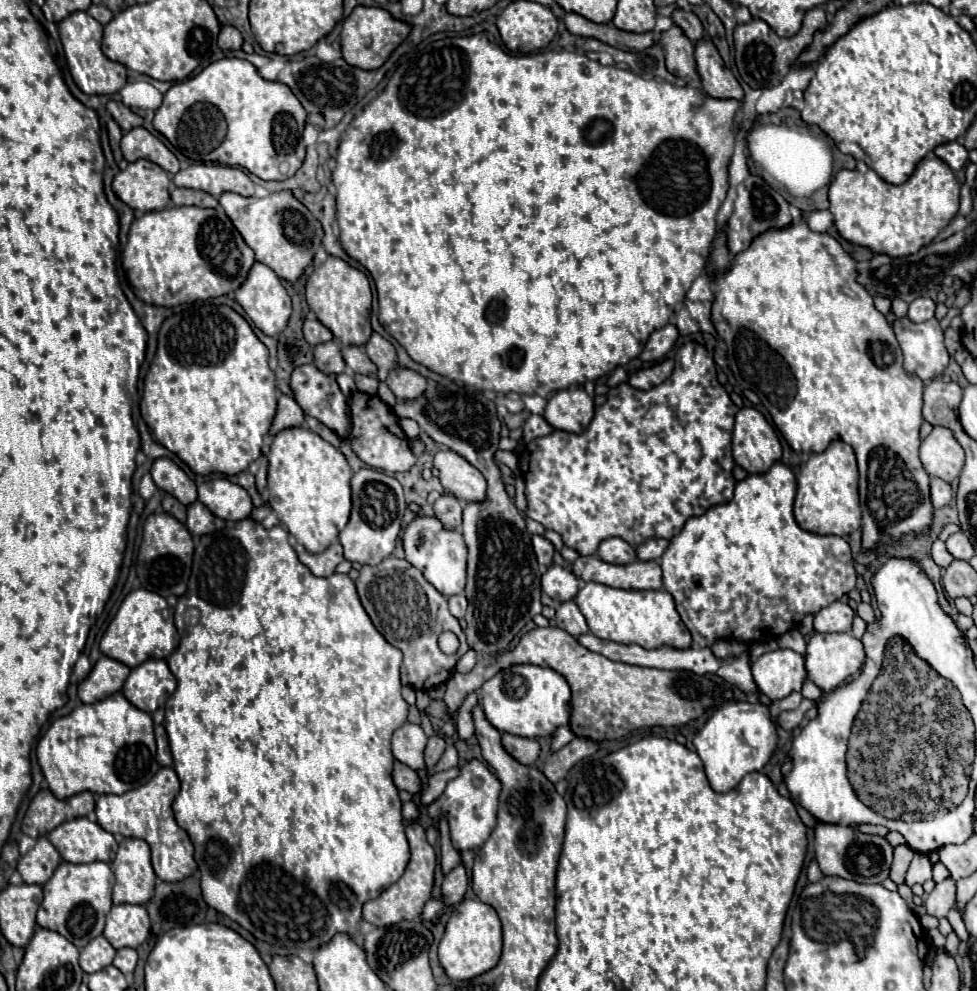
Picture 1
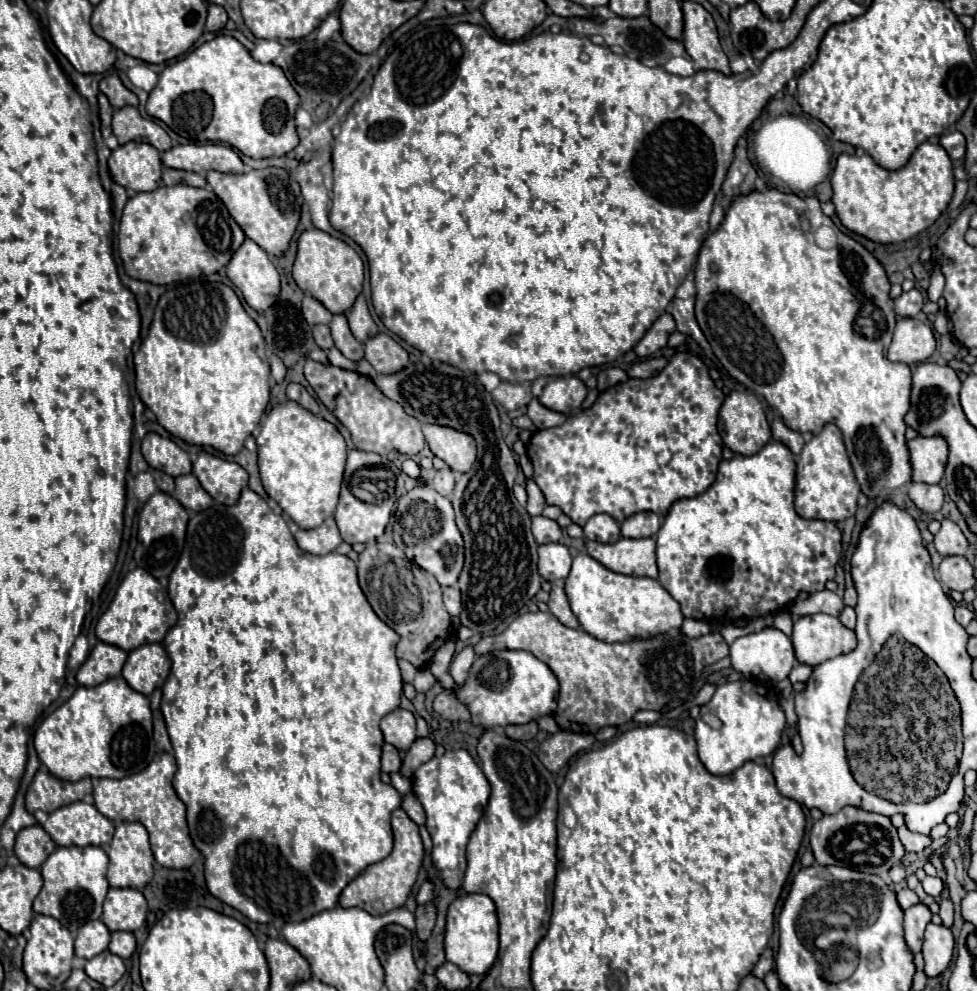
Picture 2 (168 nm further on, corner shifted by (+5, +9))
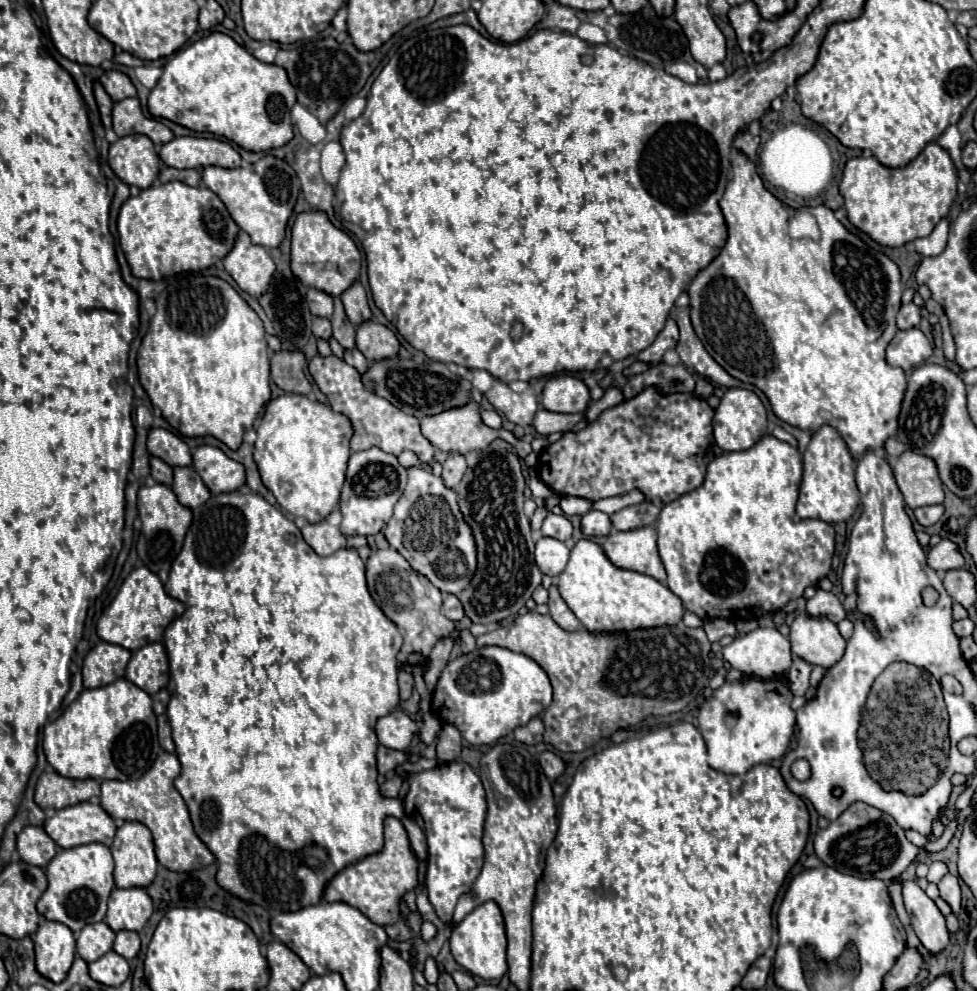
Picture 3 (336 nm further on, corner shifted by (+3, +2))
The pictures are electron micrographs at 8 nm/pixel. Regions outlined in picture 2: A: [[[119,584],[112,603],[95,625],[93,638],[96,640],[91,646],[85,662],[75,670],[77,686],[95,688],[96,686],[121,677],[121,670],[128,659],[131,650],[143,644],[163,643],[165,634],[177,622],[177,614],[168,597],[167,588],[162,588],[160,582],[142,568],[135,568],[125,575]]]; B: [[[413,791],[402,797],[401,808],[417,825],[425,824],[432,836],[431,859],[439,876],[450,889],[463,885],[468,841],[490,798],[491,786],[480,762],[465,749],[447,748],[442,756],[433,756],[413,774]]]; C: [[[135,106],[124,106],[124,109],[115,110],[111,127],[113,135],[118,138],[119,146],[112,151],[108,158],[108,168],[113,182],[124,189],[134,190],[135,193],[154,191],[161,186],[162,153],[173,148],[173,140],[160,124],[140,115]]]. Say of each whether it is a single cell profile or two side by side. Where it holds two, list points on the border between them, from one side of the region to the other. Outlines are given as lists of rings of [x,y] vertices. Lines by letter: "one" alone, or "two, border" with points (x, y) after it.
A: two, border (96, 641), (101, 640), (117, 645), (127, 653)
B: two, border (413, 790), (424, 811), (425, 823)
C: two, border (120, 145), (128, 141), (145, 141), (153, 145), (161, 153)

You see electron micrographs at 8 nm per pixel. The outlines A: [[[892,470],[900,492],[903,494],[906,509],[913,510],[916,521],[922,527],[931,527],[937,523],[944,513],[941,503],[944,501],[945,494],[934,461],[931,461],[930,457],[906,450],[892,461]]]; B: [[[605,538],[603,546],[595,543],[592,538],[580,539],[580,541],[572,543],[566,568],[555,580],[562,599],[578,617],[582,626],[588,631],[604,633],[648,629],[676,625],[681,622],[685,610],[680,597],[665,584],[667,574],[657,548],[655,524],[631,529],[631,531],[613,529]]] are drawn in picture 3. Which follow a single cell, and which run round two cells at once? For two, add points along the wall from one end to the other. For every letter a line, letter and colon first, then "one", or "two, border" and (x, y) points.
A: two, border (940, 504), (927, 504), (912, 509)
B: two, border (603, 546), (605, 554), (616, 565), (629, 570), (644, 572), (664, 583)

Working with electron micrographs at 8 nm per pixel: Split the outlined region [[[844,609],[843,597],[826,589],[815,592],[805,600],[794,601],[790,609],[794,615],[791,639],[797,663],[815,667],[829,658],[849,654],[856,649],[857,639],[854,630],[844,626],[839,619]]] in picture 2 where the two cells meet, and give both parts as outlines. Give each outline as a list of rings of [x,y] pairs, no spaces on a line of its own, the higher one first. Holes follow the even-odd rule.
[[[822,590],[810,595],[807,599],[796,599],[790,609],[794,618],[808,616],[811,614],[829,614],[829,616],[840,617],[845,609],[843,597],[839,597],[831,590]]]
[[[824,613],[794,618],[791,639],[797,663],[812,667],[818,666],[829,658],[849,654],[856,649],[857,645],[856,634],[853,629],[844,626],[839,617]]]

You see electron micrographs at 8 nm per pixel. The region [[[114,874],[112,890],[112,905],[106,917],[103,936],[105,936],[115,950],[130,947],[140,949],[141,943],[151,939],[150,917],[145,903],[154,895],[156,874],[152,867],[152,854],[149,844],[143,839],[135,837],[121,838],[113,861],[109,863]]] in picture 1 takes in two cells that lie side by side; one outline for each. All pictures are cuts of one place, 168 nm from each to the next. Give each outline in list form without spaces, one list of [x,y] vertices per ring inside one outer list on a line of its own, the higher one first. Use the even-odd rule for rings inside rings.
[[[135,837],[121,838],[113,861],[109,863],[114,874],[112,901],[114,904],[132,903],[145,905],[154,895],[156,874],[152,867],[152,854],[149,844]]]
[[[114,904],[106,917],[103,936],[115,950],[130,947],[140,949],[141,943],[151,939],[151,923],[144,905]]]

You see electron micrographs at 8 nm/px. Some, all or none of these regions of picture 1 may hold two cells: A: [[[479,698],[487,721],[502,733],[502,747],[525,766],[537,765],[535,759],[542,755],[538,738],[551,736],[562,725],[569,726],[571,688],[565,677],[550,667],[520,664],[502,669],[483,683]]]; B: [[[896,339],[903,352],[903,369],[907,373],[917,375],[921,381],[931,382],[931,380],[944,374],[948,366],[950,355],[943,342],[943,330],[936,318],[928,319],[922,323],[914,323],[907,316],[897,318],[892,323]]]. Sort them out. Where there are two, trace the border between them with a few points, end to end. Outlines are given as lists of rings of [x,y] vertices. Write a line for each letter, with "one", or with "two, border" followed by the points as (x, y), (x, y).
A: two, border (502, 734), (508, 732), (510, 734), (537, 738)
B: one

